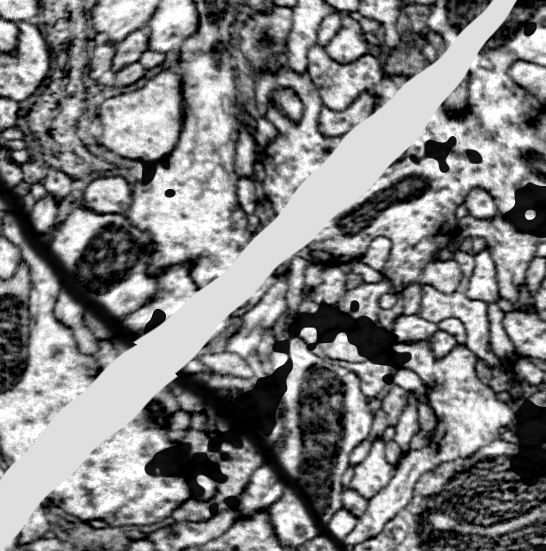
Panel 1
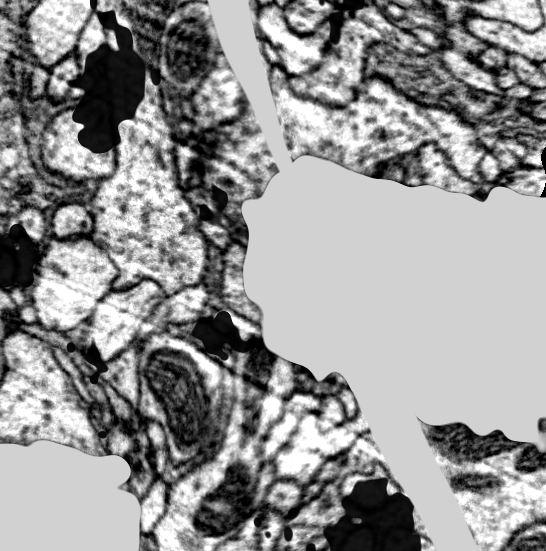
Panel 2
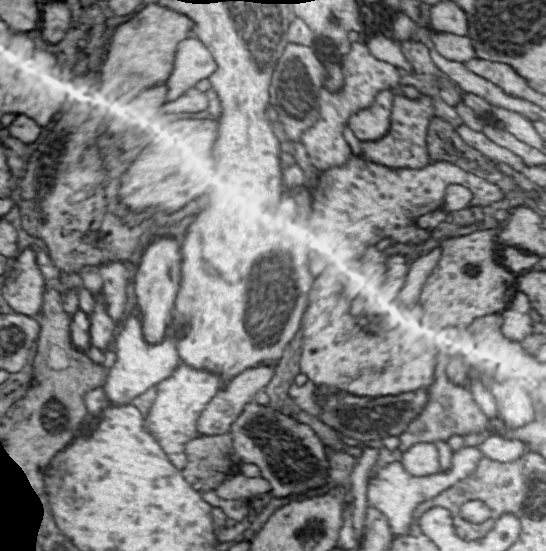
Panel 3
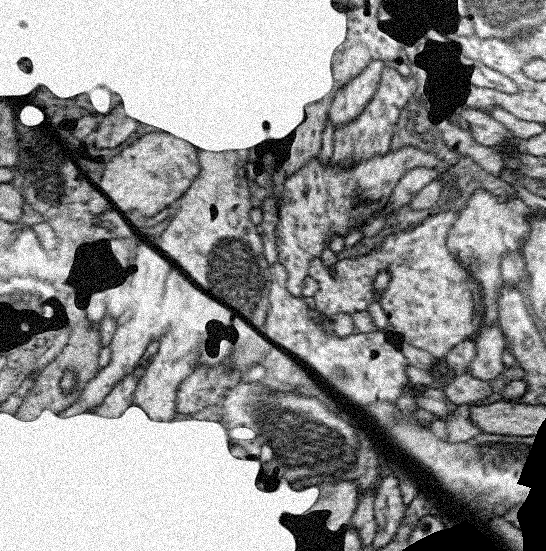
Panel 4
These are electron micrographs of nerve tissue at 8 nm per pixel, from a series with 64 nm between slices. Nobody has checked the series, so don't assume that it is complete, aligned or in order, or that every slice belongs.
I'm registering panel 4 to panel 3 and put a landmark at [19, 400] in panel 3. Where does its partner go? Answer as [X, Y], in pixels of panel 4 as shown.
[38, 359]

